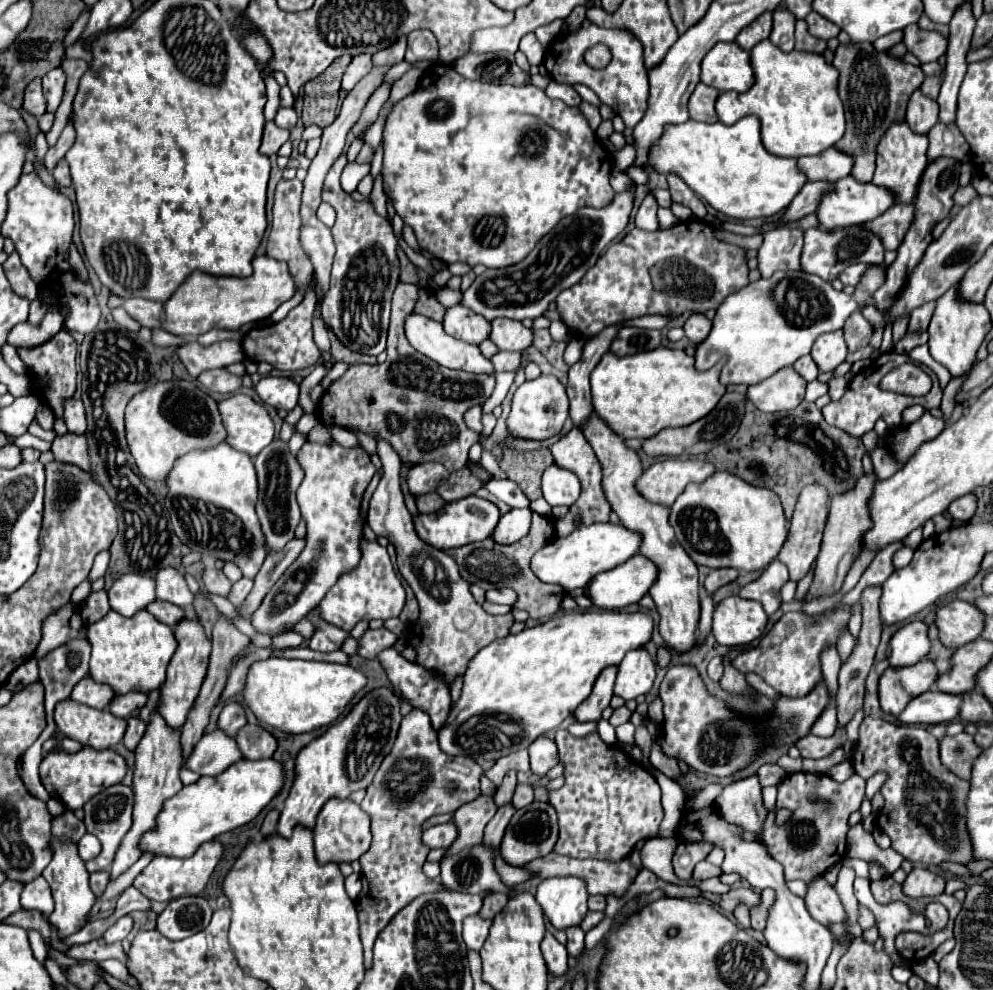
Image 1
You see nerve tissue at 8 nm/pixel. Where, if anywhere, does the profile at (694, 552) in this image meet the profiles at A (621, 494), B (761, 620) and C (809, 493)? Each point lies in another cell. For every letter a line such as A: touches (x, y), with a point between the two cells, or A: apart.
A: touches (677, 539)
B: apart
C: touches (786, 540)

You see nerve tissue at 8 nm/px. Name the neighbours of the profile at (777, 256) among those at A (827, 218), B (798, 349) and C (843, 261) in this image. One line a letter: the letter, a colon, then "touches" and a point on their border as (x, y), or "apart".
A: apart
B: touches (781, 270)
C: touches (802, 248)

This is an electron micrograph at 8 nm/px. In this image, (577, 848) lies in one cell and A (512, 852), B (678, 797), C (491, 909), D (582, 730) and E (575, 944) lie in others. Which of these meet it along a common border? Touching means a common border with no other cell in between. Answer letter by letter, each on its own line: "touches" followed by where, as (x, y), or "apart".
A: touches (557, 819)
B: touches (661, 804)
C: apart
D: touches (579, 737)
E: apart

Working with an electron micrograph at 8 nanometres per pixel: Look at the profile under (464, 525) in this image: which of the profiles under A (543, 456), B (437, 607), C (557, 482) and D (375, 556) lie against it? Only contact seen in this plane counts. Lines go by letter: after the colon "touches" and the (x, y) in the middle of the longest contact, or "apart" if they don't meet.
A: apart
B: touches (421, 538)
C: apart
D: apart

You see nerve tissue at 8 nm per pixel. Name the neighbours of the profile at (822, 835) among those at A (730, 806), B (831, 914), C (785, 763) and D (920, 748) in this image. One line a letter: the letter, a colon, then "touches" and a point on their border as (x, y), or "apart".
A: touches (764, 826)
B: touches (815, 879)
C: touches (794, 772)
D: touches (860, 776)

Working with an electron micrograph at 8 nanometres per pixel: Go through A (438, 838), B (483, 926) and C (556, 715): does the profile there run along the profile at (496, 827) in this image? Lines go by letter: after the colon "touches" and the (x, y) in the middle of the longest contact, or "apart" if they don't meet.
A: apart
B: apart
C: apart

